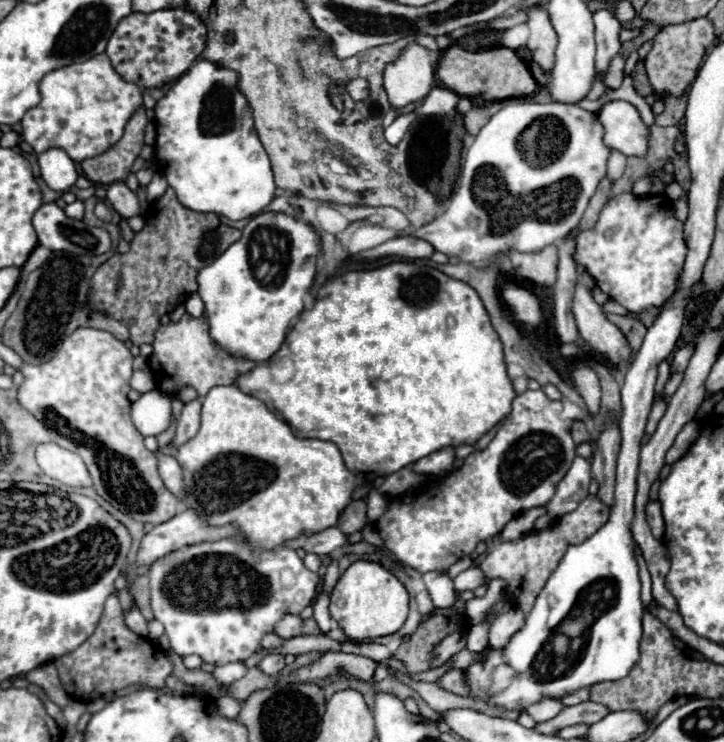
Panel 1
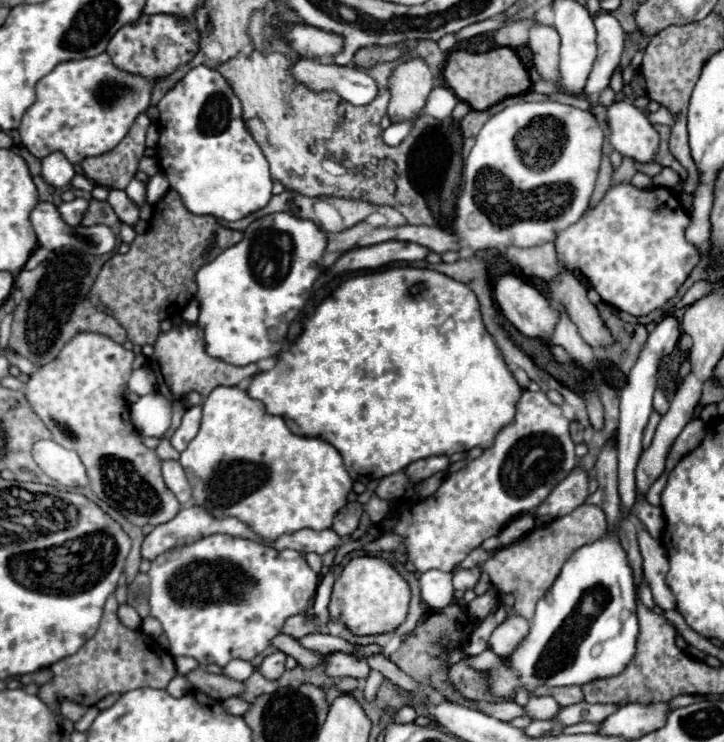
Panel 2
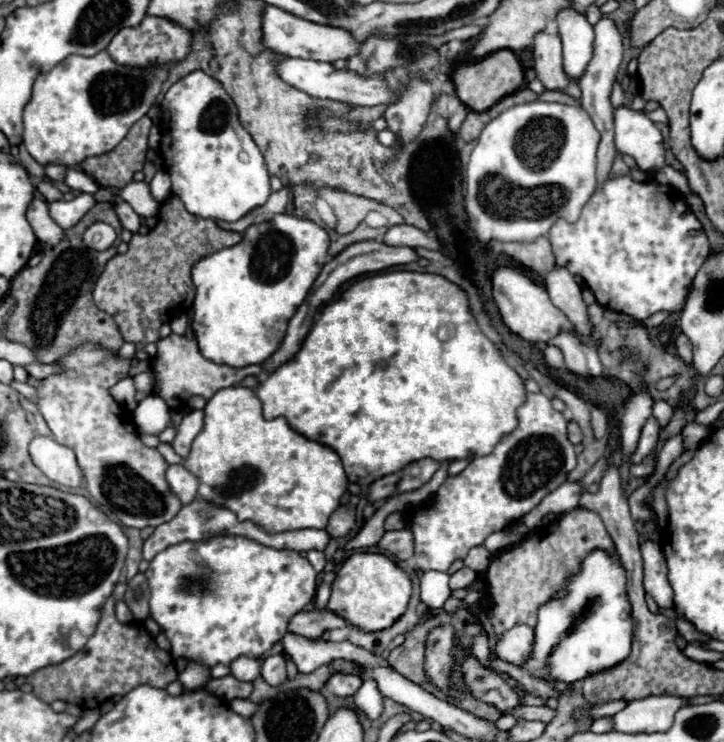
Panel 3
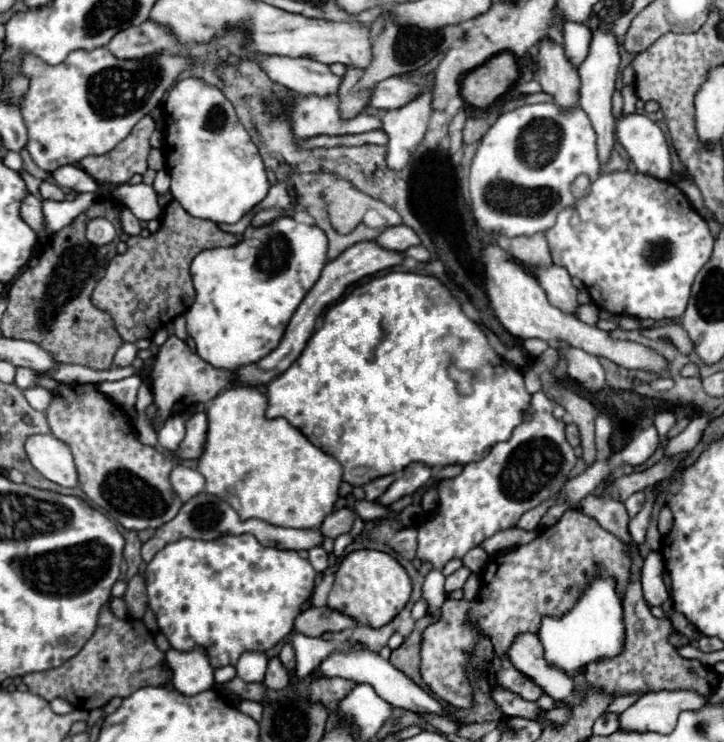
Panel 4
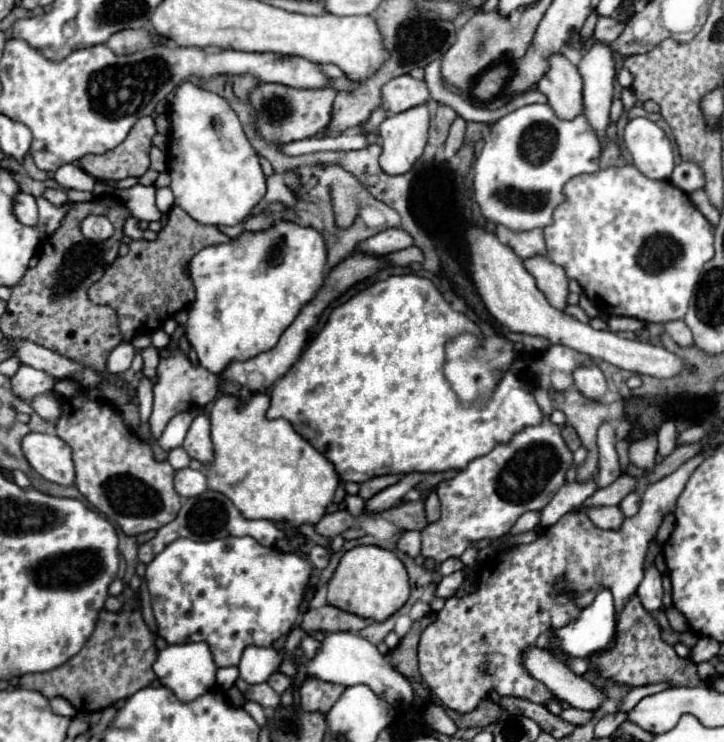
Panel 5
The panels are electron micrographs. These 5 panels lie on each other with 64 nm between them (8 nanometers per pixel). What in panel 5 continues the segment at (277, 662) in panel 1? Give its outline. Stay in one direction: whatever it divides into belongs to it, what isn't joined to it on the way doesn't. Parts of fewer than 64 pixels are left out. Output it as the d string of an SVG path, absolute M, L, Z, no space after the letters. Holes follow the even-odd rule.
M274 672L274 674L270 676L268 684L274 688L276 694L284 694L284 692L292 686L292 678L286 676L286 674L282 674L282 672Z

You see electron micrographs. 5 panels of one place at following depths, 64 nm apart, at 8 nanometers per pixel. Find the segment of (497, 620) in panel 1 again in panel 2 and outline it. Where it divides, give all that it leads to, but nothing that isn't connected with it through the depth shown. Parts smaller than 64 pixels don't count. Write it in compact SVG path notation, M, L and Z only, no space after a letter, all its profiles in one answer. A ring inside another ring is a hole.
M522 616L508 618L492 632L490 648L502 658L510 658L512 652L520 646L520 642L528 636L528 632L530 632L530 624Z

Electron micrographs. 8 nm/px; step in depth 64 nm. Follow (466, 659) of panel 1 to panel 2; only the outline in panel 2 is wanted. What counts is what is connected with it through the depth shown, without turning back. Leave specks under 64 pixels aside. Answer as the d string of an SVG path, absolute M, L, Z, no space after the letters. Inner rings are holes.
M490 648L486 652L482 652L480 656L470 656L468 664L472 664L478 670L494 670L500 668L504 664L504 658L500 658L498 654L494 654Z

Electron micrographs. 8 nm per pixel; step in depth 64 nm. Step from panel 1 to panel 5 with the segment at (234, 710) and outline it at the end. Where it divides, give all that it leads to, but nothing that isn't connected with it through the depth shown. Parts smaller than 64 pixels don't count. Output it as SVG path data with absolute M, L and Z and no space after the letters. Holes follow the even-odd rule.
M246 702L244 704L244 710L256 720L258 726L264 726L266 724L266 712L264 712L264 708L258 702Z

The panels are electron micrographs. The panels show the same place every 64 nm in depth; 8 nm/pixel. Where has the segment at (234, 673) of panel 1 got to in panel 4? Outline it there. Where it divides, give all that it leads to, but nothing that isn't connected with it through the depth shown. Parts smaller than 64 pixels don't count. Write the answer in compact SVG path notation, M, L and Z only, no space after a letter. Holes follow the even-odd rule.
M244 652L236 664L238 678L244 682L262 682L268 668L268 656L264 652Z

